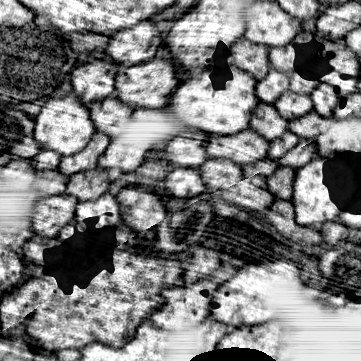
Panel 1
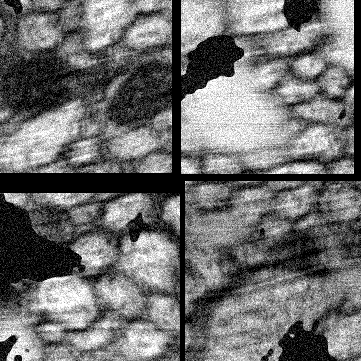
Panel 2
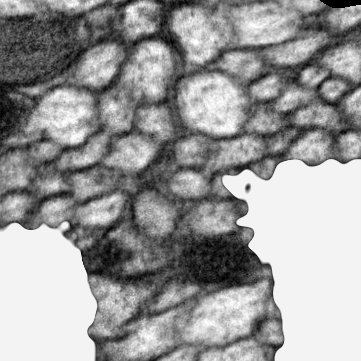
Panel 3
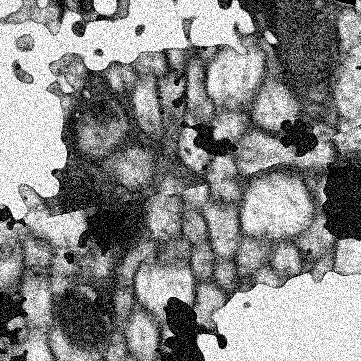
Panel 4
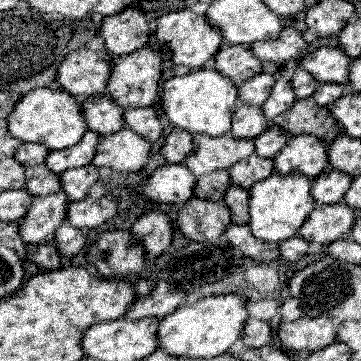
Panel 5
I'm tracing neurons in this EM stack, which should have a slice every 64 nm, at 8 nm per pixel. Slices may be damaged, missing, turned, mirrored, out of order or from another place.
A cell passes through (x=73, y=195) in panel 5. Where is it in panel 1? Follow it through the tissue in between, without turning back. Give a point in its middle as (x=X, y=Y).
(x=87, y=186)

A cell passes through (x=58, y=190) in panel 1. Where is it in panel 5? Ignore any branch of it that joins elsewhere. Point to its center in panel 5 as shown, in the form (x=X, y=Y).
(x=41, y=181)

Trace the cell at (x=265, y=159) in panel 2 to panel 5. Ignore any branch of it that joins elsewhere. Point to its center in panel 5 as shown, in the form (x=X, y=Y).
(x=245, y=174)

